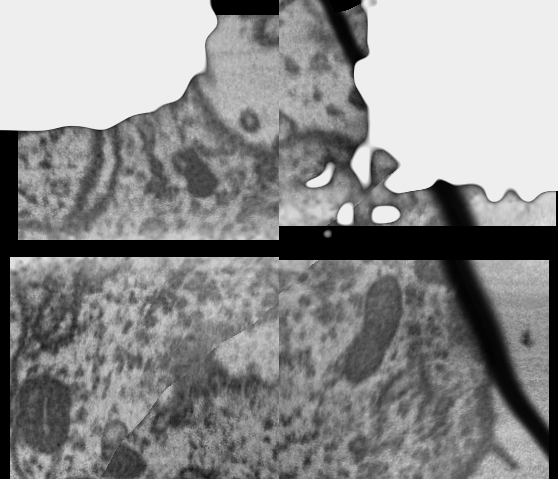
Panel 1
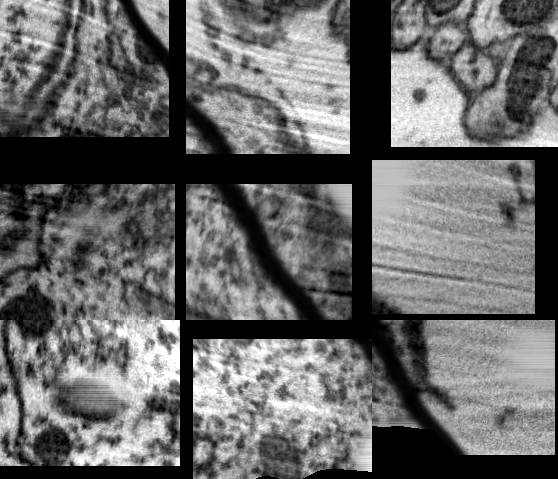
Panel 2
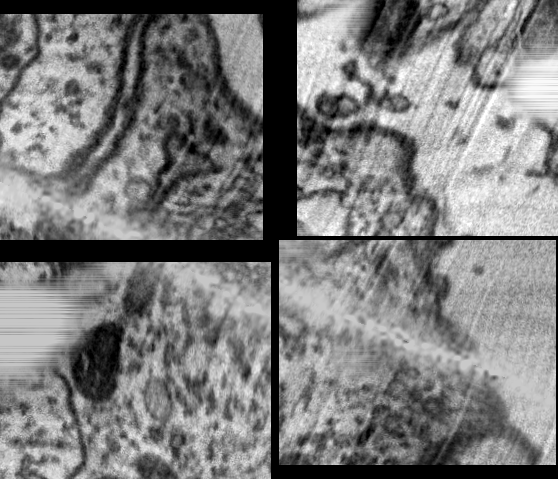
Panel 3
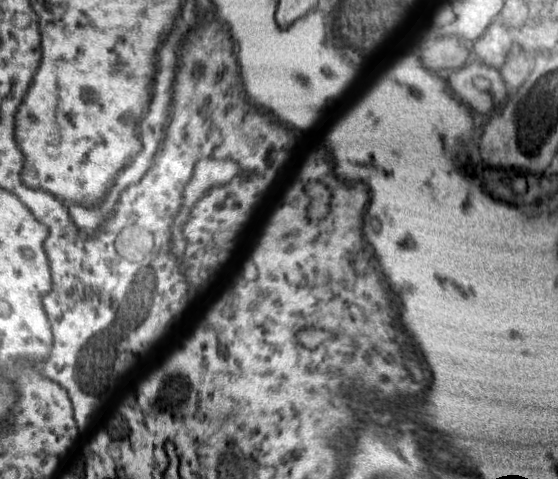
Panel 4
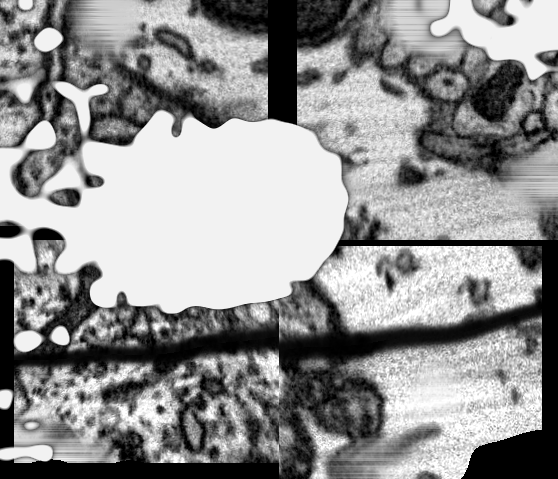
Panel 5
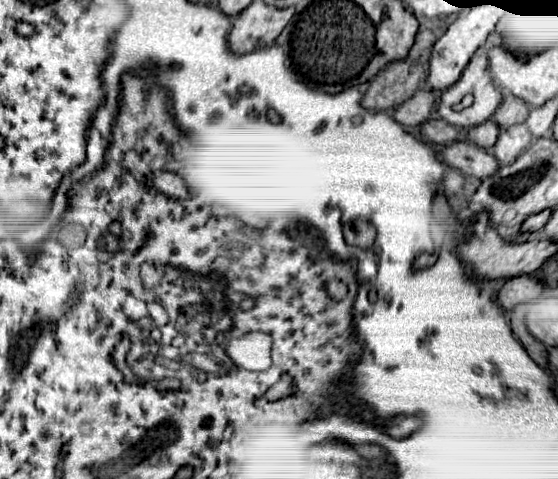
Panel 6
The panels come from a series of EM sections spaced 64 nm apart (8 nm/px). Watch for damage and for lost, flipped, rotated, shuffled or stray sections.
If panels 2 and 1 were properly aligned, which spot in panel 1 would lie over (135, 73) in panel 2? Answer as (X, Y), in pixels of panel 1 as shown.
(183, 206)

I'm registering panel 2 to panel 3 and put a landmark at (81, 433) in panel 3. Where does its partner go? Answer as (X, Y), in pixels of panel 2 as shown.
(18, 382)

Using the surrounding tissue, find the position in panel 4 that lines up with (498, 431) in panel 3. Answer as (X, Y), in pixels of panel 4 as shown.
(442, 427)

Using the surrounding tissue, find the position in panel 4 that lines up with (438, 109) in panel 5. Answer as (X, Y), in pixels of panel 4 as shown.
(460, 116)

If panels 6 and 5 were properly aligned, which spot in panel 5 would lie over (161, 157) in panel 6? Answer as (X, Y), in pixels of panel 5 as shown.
(111, 107)

